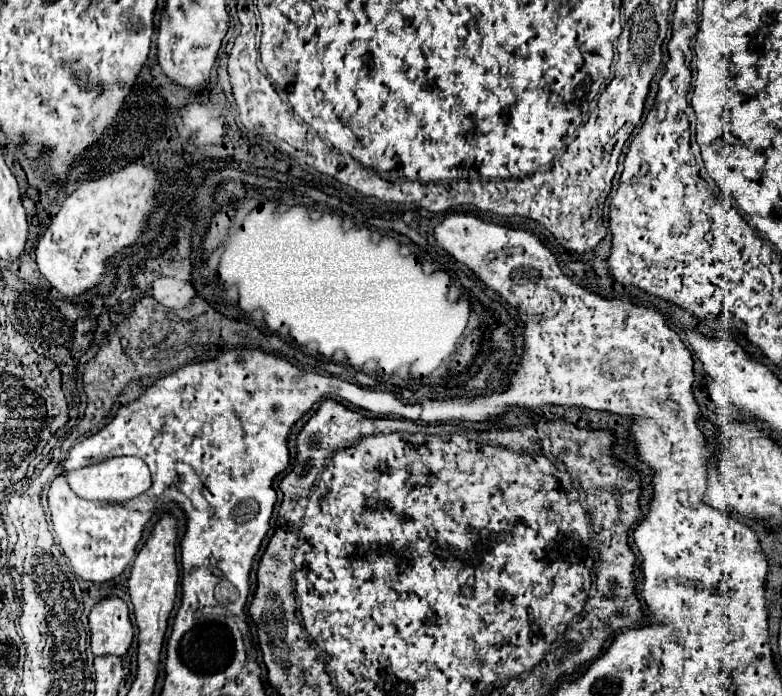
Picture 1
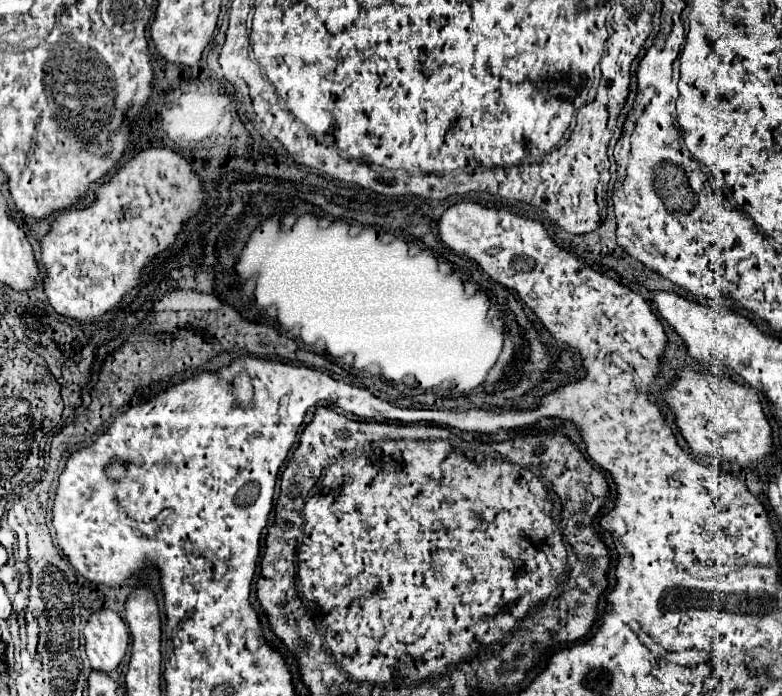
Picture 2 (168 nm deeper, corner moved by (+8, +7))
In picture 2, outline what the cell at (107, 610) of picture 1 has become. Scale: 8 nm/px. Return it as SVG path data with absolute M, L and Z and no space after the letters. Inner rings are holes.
M109 607L95 611L85 625L85 651L93 669L111 673L125 657L129 629Z

